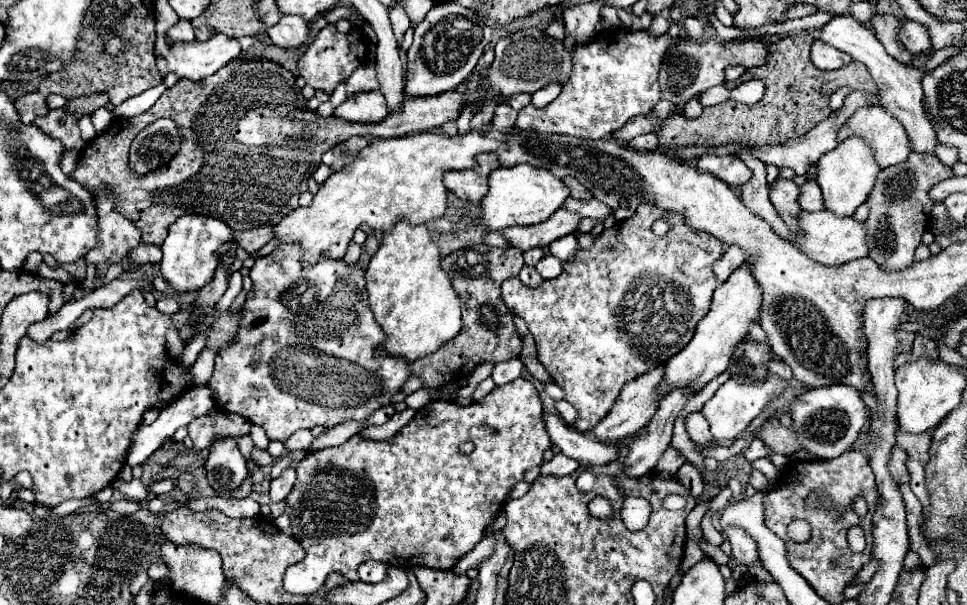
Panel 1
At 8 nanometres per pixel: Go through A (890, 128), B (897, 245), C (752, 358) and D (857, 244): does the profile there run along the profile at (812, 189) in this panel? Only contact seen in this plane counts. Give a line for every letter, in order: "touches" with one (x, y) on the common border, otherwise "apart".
A: apart
B: apart
C: apart
D: touches (812, 211)

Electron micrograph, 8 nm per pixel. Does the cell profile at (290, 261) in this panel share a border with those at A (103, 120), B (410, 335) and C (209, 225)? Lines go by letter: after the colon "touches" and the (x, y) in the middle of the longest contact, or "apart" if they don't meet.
A: apart
B: touches (379, 326)
C: apart

